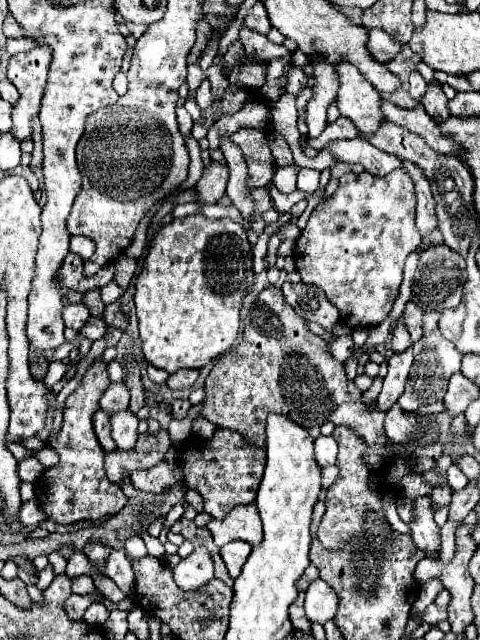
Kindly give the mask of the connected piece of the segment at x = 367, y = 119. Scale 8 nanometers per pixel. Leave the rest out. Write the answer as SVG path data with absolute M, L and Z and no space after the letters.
M350 63L338 65L338 77L340 91L336 101L340 113L352 119L360 133L376 133L380 121L384 121L384 113L380 113L380 93Z

